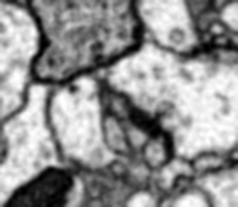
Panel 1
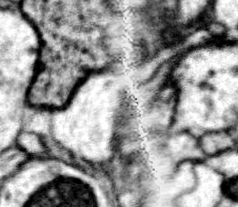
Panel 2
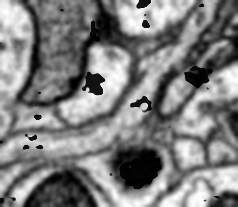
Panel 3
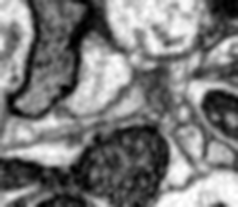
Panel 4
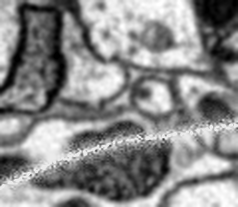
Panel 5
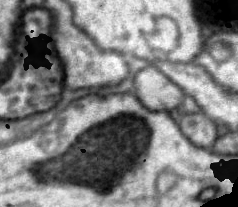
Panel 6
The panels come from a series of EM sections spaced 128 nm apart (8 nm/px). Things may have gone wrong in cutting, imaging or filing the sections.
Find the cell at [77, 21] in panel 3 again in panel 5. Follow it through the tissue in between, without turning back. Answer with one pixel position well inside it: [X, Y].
[38, 75]

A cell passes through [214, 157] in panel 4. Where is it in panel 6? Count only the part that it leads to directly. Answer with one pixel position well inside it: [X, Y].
[233, 143]

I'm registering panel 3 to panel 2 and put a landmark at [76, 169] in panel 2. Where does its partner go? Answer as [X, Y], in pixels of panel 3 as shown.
[73, 159]

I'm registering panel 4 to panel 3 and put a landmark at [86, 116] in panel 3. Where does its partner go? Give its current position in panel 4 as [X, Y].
[87, 115]

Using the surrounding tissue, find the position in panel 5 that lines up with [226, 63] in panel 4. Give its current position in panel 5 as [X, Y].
[222, 67]

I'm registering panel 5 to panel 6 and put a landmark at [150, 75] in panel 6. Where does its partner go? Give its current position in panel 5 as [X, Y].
[146, 81]

